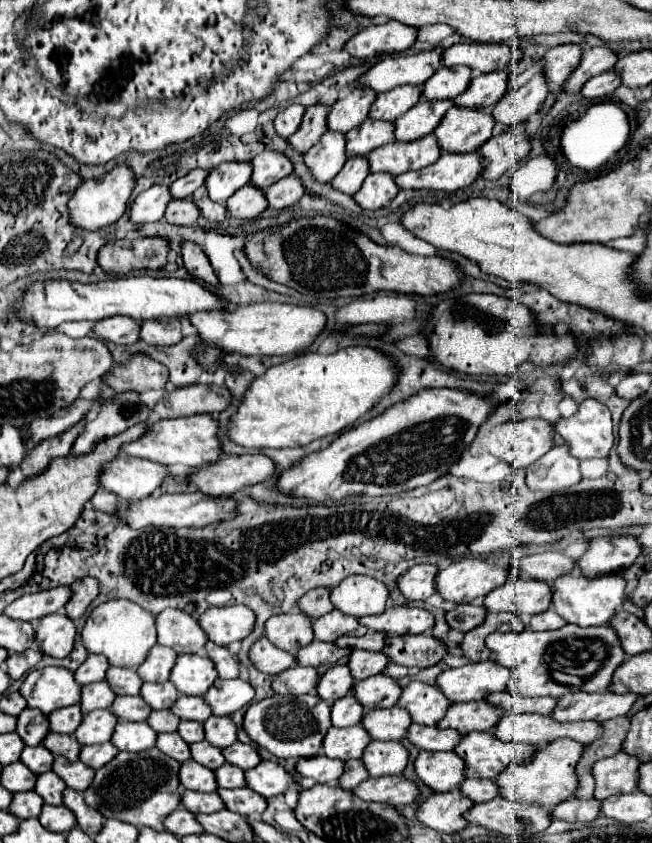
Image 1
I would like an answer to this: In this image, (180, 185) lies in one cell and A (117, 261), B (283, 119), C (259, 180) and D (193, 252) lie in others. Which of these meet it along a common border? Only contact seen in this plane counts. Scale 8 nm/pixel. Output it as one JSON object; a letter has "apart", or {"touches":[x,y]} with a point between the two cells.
{"A":"apart","B":"apart","C":"apart","D":"apart"}

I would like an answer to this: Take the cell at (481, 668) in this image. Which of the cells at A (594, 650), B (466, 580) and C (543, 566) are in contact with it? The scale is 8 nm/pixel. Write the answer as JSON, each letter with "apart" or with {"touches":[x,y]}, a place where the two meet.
{"A":{"touches":[505,667]},"B":"apart","C":"apart"}

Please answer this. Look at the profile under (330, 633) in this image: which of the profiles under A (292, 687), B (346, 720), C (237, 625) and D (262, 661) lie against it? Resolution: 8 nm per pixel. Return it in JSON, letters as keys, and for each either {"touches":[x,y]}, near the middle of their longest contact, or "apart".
{"A":"apart","B":"apart","C":"apart","D":"apart"}

